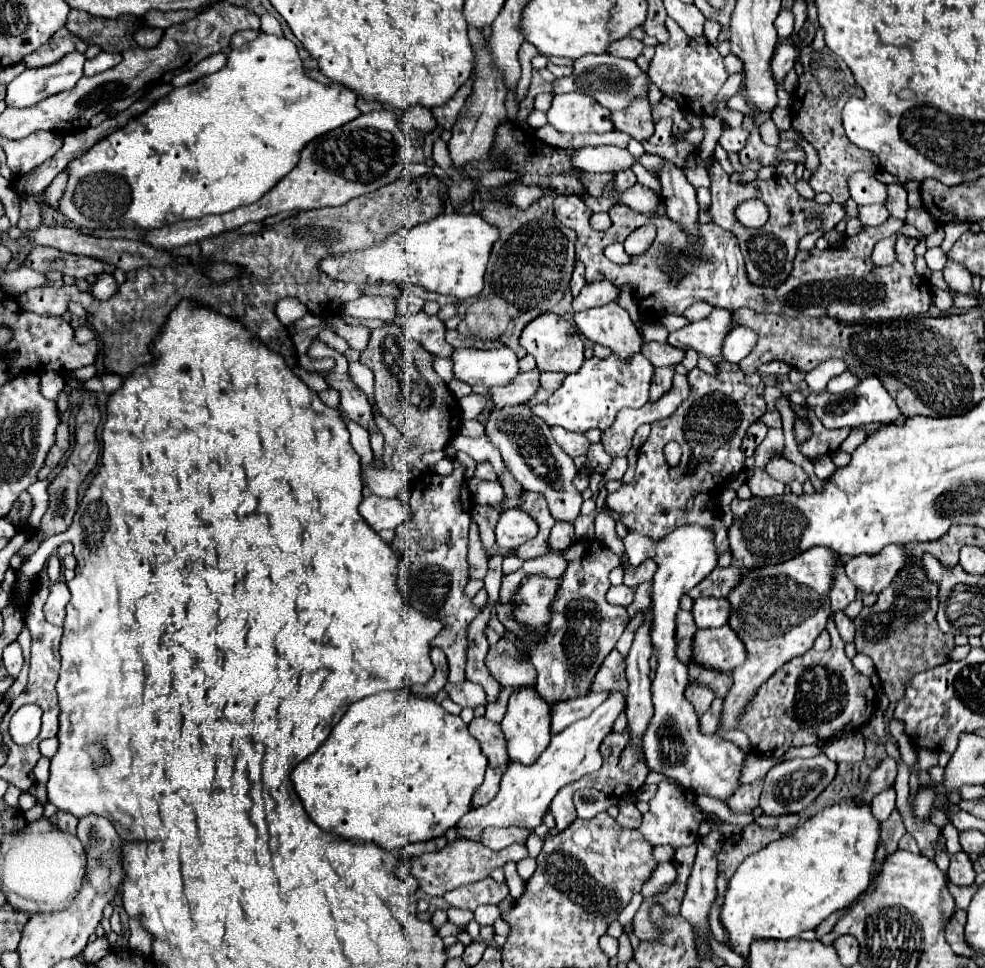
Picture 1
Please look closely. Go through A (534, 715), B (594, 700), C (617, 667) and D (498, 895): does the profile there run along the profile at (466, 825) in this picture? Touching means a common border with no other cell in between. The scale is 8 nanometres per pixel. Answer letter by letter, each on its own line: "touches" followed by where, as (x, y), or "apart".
A: touches (536, 758)
B: touches (581, 718)
C: touches (620, 691)
D: apart

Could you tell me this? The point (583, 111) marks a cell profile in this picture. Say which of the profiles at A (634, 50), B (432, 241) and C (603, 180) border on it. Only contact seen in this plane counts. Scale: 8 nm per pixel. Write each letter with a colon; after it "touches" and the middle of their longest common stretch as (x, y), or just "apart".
A: apart
B: apart
C: apart

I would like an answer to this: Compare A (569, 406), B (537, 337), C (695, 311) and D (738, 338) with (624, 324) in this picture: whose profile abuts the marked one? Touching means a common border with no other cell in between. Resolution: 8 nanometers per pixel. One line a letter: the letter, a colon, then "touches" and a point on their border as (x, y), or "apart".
A: touches (624, 360)
B: touches (578, 331)
C: apart
D: apart

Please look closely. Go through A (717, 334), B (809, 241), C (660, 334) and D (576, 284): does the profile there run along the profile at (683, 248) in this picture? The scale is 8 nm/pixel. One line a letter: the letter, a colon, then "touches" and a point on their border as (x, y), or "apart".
A: touches (724, 308)
B: touches (806, 250)
C: touches (649, 320)
D: touches (584, 269)

